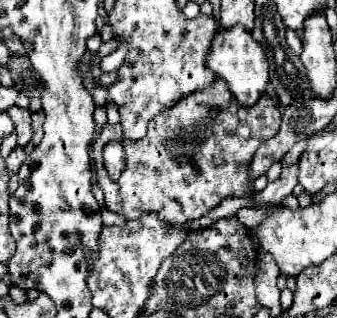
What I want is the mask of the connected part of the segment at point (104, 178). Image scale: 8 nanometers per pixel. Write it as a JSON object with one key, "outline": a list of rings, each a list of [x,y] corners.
{"outline":[[[216,78],[212,86],[192,92],[180,98],[174,106],[162,110],[148,122],[148,136],[142,140],[126,140],[126,170],[118,180],[110,180],[104,162],[102,162],[102,146],[106,140],[122,138],[120,124],[104,124],[100,136],[92,144],[92,160],[96,168],[96,180],[104,190],[106,208],[122,214],[124,218],[138,218],[146,210],[158,212],[164,220],[174,224],[184,224],[196,218],[206,216],[212,208],[216,208],[228,196],[248,196],[254,190],[254,182],[250,178],[250,162],[258,146],[272,138],[280,128],[280,110],[272,102],[268,94],[256,102],[256,106],[240,106],[236,98],[232,98],[228,84],[222,78]]]}

